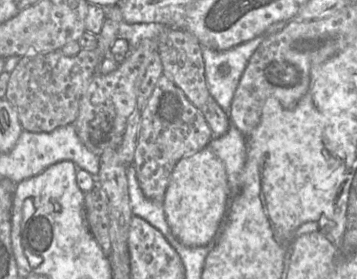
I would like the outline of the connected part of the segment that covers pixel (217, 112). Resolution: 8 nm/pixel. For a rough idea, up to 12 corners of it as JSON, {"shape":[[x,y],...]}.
{"shape":[[183,29],[158,40],[163,75],[202,112],[213,137],[230,119],[208,90],[202,46]]}

